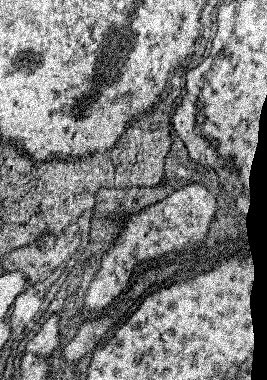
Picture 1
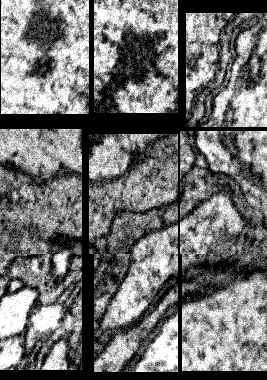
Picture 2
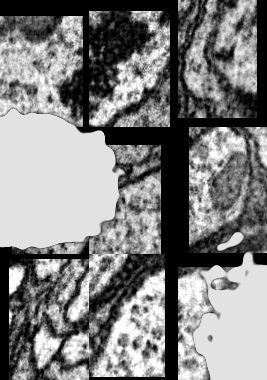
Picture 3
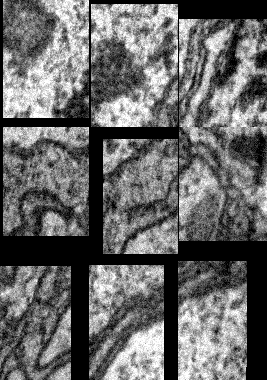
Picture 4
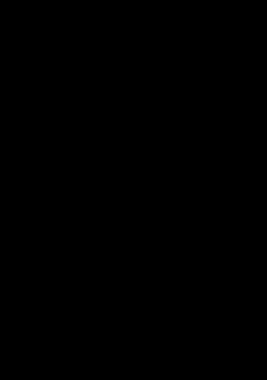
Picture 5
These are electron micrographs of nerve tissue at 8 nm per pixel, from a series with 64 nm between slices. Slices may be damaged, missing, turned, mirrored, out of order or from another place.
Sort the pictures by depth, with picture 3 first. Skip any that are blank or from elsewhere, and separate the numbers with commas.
3, 4, 2, 1

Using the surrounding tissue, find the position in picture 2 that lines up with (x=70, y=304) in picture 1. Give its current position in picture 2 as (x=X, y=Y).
(x=101, y=314)

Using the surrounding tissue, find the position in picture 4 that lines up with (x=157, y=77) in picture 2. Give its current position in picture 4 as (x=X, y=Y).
(x=132, y=88)

